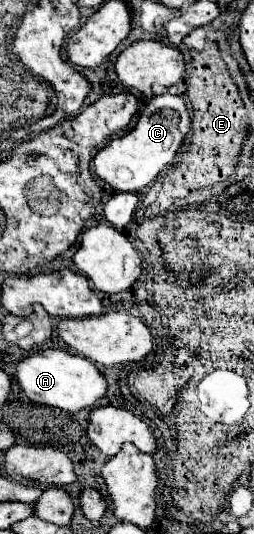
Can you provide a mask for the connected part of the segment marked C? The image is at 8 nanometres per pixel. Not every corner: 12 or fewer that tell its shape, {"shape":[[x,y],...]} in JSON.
{"shape":[[160,85],[134,129],[92,159],[116,191],[138,191],[172,165],[190,131]]}

